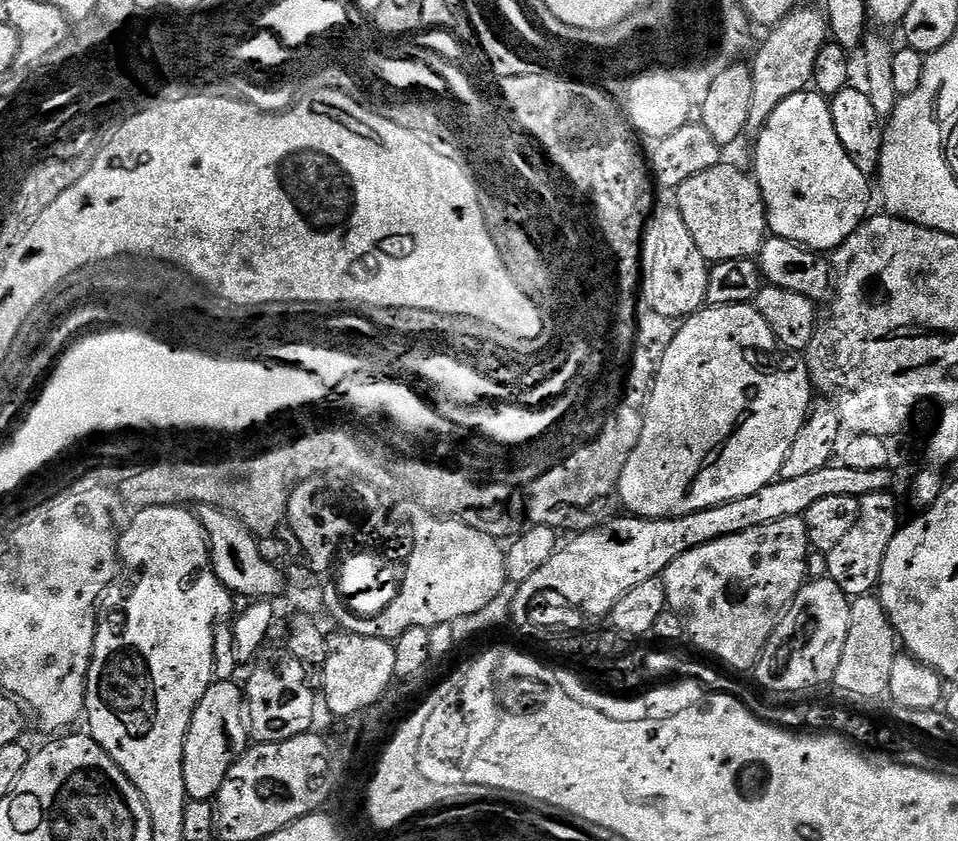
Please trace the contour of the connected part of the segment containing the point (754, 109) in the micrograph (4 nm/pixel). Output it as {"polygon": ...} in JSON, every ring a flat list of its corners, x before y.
{"polygon":[[801,6,793,10,782,23,767,33,764,45,755,53,756,61,751,61,752,70,752,93,750,94,750,118,748,119,748,132,758,134,766,126,770,114,782,106,786,98,794,94,805,91,813,83,816,74,816,63,818,54,824,49,824,45,829,43,830,33,828,30,828,17,819,7,807,8]]}

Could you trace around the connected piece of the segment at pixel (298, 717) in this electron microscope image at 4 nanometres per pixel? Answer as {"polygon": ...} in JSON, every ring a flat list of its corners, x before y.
{"polygon":[[284,658,277,668,260,668,247,677,252,685,252,704,246,708,246,723,251,739,257,744,281,744,303,732,313,731,318,696,308,685,306,665]]}

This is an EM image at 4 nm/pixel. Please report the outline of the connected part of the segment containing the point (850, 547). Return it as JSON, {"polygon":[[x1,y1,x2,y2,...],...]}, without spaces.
{"polygon":[[886,491,859,497,856,506,856,518,853,520,850,530,838,541,838,546,834,546,827,552,827,579,834,581,838,586,838,590,842,590,850,598,869,595,879,583,882,558,898,527,898,519,896,520,896,500,892,495,891,491]]}

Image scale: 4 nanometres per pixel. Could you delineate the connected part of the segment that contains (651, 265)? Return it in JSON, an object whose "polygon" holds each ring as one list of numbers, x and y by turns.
{"polygon":[[675,202,657,203,652,209,652,215,648,217,648,224,644,228,644,237,640,243,640,295,639,299,643,304,664,317,674,322,683,321,705,307,708,295,708,270,710,262,698,250,690,230,686,227,686,220,682,218,680,207]]}

